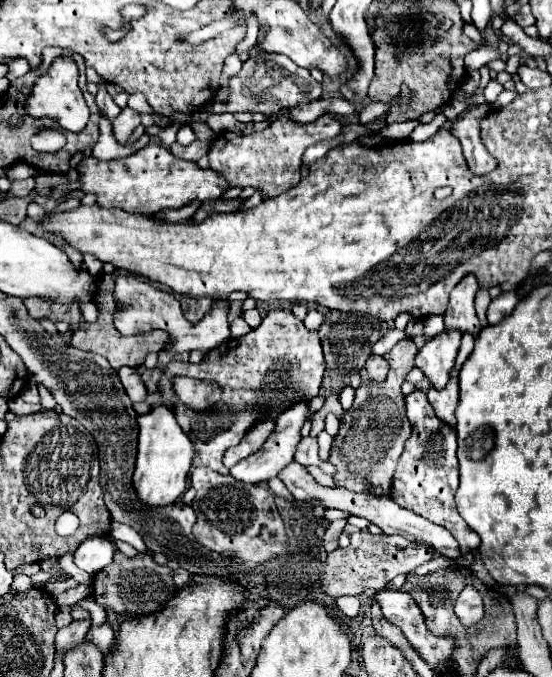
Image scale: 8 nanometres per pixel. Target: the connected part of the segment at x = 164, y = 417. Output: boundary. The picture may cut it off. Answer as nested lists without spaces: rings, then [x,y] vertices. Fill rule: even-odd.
[[[156,403],[146,415],[138,417],[138,457],[134,469],[134,487],[142,503],[152,507],[174,503],[186,489],[186,477],[192,467],[196,449],[180,429],[174,411],[168,405]]]

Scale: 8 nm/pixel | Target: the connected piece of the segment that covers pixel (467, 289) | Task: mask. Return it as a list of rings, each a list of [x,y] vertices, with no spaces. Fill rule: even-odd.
[[[474,273],[462,277],[462,281],[452,289],[450,303],[444,313],[444,321],[448,329],[460,329],[462,333],[478,335],[480,321],[474,311],[474,295],[478,291],[478,279]]]

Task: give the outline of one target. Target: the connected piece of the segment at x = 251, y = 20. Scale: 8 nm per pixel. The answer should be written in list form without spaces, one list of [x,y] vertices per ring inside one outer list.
[[[251,13],[251,16],[248,18],[246,23],[246,36],[236,47],[236,52],[242,62],[246,61],[249,58],[248,50],[256,44],[260,27],[254,13]]]

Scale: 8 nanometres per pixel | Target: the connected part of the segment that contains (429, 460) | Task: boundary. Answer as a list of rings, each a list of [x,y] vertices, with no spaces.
[[[416,389],[406,395],[406,415],[412,423],[412,435],[406,441],[404,453],[398,461],[394,483],[392,483],[392,499],[404,507],[414,511],[416,515],[446,527],[454,533],[454,539],[460,545],[460,557],[456,559],[458,565],[470,567],[466,555],[476,551],[480,545],[480,537],[466,525],[466,521],[458,515],[454,505],[454,493],[458,489],[458,459],[456,459],[456,429],[448,423],[440,421],[434,415],[432,405],[426,399],[426,393]]]

